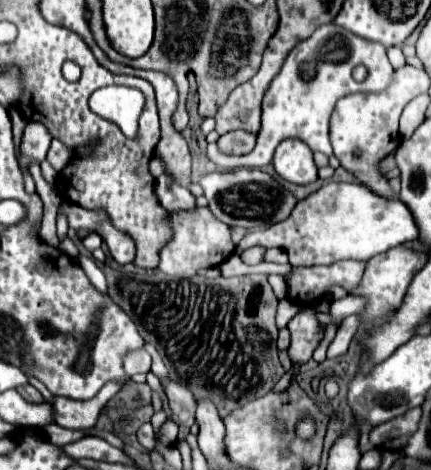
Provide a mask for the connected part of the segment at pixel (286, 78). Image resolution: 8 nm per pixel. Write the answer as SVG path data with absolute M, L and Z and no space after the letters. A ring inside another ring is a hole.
M334 22L324 24L314 30L314 34L302 40L292 52L286 56L282 70L274 76L268 86L268 92L262 100L262 126L258 132L258 142L252 152L234 156L222 154L216 146L210 146L208 156L218 166L232 170L232 168L262 168L272 162L276 146L286 138L300 138L304 140L312 152L324 152L326 156L332 154L330 138L328 138L328 124L334 104L354 92L368 92L368 90L384 90L392 80L392 64L386 58L386 48L380 42L368 42ZM362 64L368 70L364 82L356 82L352 78L352 70Z

